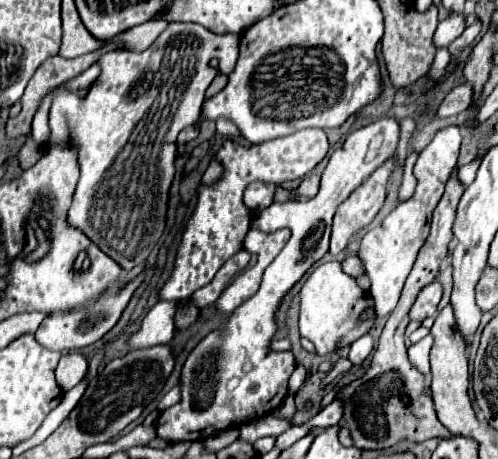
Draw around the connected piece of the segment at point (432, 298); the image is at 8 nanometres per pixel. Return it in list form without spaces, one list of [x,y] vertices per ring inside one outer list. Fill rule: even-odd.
[[[432,281],[424,289],[420,289],[420,293],[408,313],[410,321],[424,321],[426,317],[434,317],[440,297],[442,297],[442,285],[438,281]]]

